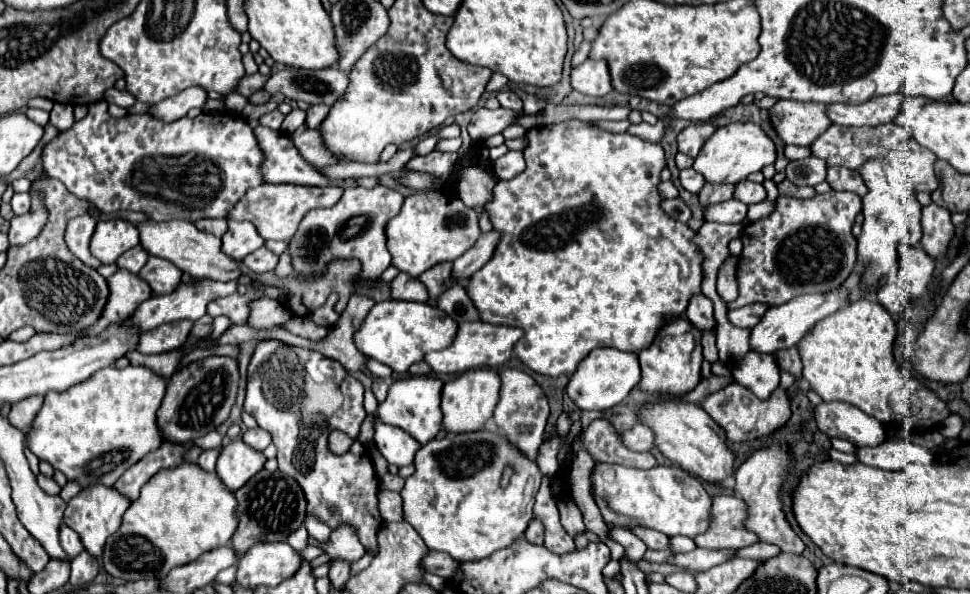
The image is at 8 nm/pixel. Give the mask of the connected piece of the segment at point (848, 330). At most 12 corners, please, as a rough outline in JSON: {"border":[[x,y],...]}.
{"border":[[859,297],[799,341],[823,401],[933,430],[947,403],[905,377],[897,327]]}

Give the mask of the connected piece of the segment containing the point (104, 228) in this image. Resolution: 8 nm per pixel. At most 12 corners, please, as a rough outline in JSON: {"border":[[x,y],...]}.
{"border":[[99,221],[91,253],[103,265],[139,245],[129,221]]}

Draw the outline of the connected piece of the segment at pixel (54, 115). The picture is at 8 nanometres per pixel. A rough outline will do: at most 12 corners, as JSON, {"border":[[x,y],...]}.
{"border":[[53,105],[51,123],[59,131],[75,123],[71,105]]}

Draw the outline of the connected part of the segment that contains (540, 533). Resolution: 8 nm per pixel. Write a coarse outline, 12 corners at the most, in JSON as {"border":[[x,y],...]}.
{"border":[[532,519],[524,537],[531,543],[542,545],[544,526]]}

